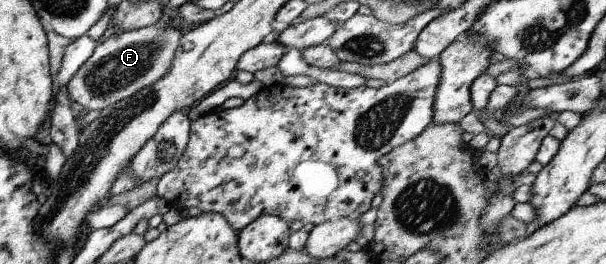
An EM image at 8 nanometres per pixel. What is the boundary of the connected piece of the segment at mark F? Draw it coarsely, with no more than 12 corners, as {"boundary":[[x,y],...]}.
{"boundary":[[154,24],[96,43],[65,83],[103,108],[168,72],[182,33]]}

